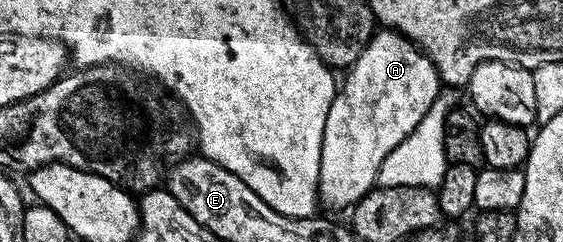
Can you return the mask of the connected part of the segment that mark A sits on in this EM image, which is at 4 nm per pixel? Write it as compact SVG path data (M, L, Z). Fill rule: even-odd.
M386 28L375 32L367 46L357 56L357 60L352 63L346 71L347 79L342 79L341 85L336 89L335 99L329 108L329 116L325 116L325 136L321 146L321 172L319 173L319 196L322 205L327 206L347 206L346 208L354 207L356 202L360 202L366 194L378 183L379 169L385 160L385 156L389 156L389 152L393 152L393 148L397 148L397 144L401 144L407 139L412 132L417 128L417 124L421 124L421 120L425 116L425 112L435 103L436 98L441 93L441 79L437 68L431 62L431 57L424 54L415 43L410 42L403 34L398 34L396 30L388 30Z

